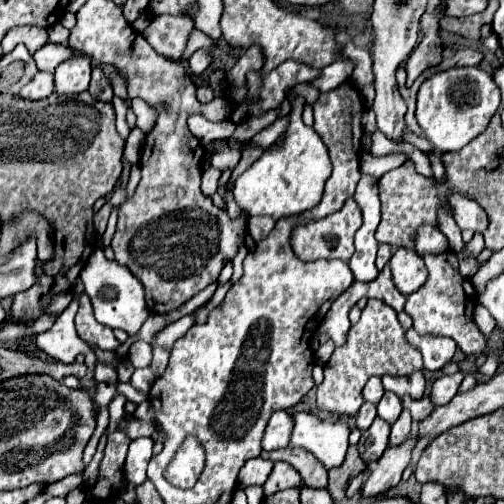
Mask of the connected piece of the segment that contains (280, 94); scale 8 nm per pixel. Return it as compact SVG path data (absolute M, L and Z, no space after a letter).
M295 60L283 62L281 66L271 70L265 78L261 78L259 72L249 72L247 74L249 98L259 100L263 110L271 110L283 102L287 90L291 90L295 84L311 82L317 76L319 76L319 70L303 66Z

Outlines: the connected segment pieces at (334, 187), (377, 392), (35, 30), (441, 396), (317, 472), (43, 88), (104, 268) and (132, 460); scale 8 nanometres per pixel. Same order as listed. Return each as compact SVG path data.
M345 80L335 90L319 94L319 98L313 102L313 112L315 112L315 130L323 138L323 142L327 142L327 148L329 148L329 154L333 160L333 174L325 184L321 202L315 208L299 214L295 226L307 224L313 220L321 220L321 218L329 216L331 212L339 210L339 206L343 206L343 202L353 196L355 186L361 178L361 158L359 158L361 154L359 152L361 152L361 138L363 138L361 116L365 112L365 104L363 104L363 98L361 98L359 90L355 88L355 84Z
M375 376L375 378L371 378L371 380L365 384L365 388L363 388L363 398L365 398L367 402L377 404L377 402L381 400L381 396L383 396L381 378L379 378L379 376Z
M19 26L19 28L13 28L7 32L7 36L3 38L1 42L1 48L3 52L11 52L17 44L25 44L27 50L31 54L35 54L41 46L45 46L49 40L47 40L47 30L45 28L39 28L39 26Z
M457 372L453 375L442 375L433 382L431 388L431 402L435 406L449 404L452 398L458 393L459 382L463 380L463 372Z
M279 448L273 452L265 452L269 460L273 462L289 462L303 478L303 484L309 488L327 488L327 468L309 454L309 450L303 448Z
M39 72L37 78L33 78L19 92L19 96L25 100L43 100L51 94L53 94L53 74L43 74L43 72Z
M95 250L91 254L91 258L87 260L87 266L81 270L79 278L85 284L87 296L91 298L97 322L101 322L109 328L121 328L121 330L129 332L129 336L131 336L147 320L149 310L145 304L143 284L139 282L139 278L135 278L131 274L131 270L127 270L127 266L121 266L119 262L107 260L103 250Z
M141 436L131 440L127 460L125 460L125 478L133 484L141 484L145 480L147 464L151 460L151 450L153 450L153 440L149 436Z

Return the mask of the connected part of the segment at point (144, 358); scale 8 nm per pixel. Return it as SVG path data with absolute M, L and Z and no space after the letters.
M133 342L129 346L129 362L135 366L135 368L147 368L149 362L151 362L151 346L147 342Z

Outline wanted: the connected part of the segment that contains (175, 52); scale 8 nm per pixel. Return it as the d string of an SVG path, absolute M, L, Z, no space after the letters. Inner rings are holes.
M159 16L153 18L143 36L155 48L171 60L179 60L187 48L187 38L195 30L195 24L189 16Z

